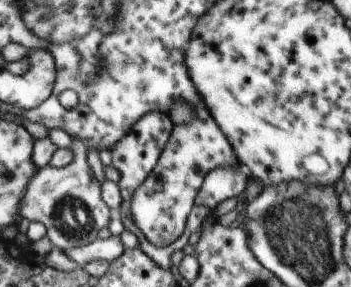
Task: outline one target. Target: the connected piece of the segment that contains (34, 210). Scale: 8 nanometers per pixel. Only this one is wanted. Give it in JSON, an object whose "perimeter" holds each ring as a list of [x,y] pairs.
{"perimeter":[[[72,138],[72,152],[74,152],[74,160],[68,164],[56,168],[49,164],[39,169],[39,174],[32,179],[31,184],[27,188],[27,192],[24,195],[23,202],[20,207],[20,219],[26,218],[30,221],[38,221],[44,224],[47,228],[47,236],[52,242],[53,246],[66,252],[70,248],[76,248],[76,246],[86,246],[91,242],[94,242],[96,234],[108,226],[110,223],[110,206],[103,198],[100,198],[100,184],[98,180],[92,176],[90,172],[90,166],[86,162],[86,148],[84,148],[84,142],[82,140],[76,140]]]}

